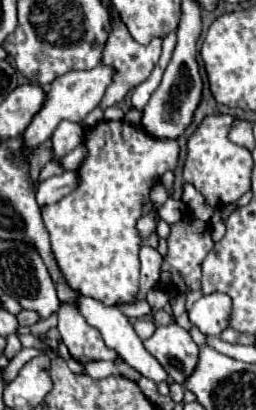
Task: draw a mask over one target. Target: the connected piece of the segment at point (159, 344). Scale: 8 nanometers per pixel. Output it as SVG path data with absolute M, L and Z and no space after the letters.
M179 324L157 328L155 334L145 340L145 348L159 360L173 382L185 384L197 366L199 346Z

